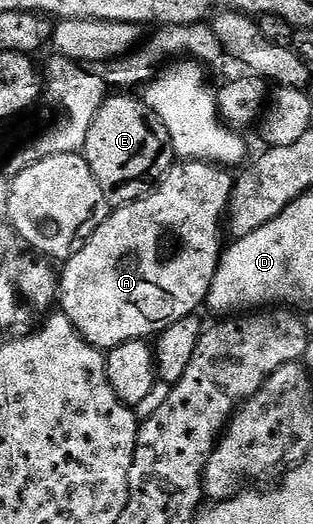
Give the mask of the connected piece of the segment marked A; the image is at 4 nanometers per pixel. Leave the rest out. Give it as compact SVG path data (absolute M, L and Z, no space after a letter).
M179 160L170 166L168 172L163 173L160 180L151 188L150 192L137 201L131 201L128 205L115 208L107 217L104 224L98 226L89 237L85 238L84 244L75 257L65 262L63 271L60 273L60 309L83 339L89 345L95 345L97 349L109 351L115 349L125 341L140 341L153 338L155 335L168 328L172 323L189 317L203 308L208 291L212 287L212 279L218 270L218 258L224 252L222 245L222 229L224 233L224 218L228 213L230 204L230 193L234 190L235 178L230 177L231 170L220 165L211 165L208 161L187 161Z

